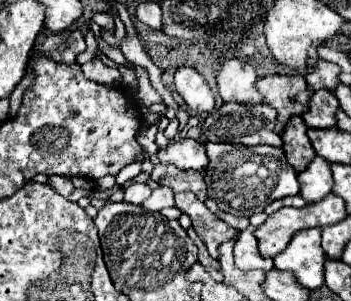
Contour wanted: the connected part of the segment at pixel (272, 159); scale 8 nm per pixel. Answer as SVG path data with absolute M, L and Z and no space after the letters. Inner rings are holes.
M207 142L209 168L205 172L205 184L209 198L217 202L219 210L233 216L249 218L255 212L263 212L273 200L299 194L297 172L287 164L281 148L273 146L241 146L241 144L213 144Z

